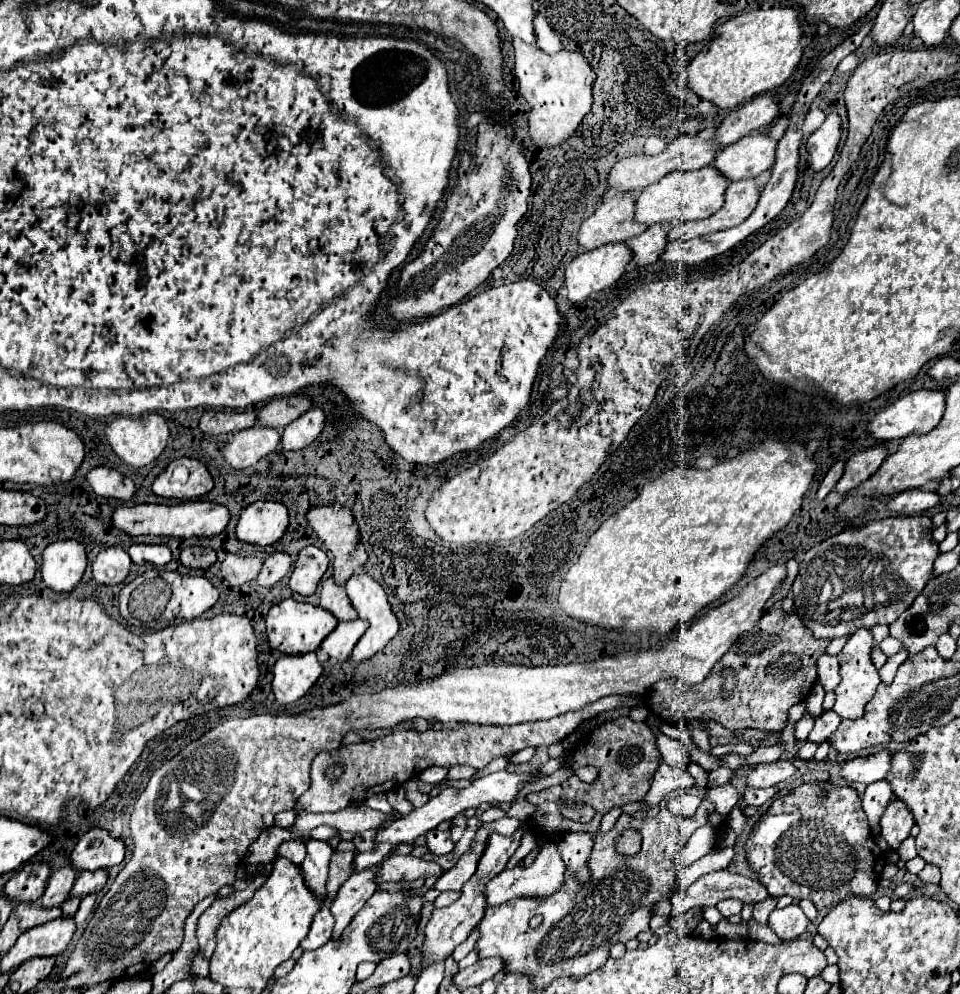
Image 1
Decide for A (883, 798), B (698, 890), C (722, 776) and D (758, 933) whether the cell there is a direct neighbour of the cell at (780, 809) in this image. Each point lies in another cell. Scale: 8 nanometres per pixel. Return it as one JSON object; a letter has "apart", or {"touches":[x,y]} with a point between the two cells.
{"A":{"touches":[866,816]},"B":{"touches":[764,886]},"C":"apart","D":"apart"}

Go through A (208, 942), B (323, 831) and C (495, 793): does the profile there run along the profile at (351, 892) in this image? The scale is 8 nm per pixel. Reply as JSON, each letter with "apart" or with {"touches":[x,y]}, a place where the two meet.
{"A":"apart","B":"apart","C":{"touches":[369,867]}}

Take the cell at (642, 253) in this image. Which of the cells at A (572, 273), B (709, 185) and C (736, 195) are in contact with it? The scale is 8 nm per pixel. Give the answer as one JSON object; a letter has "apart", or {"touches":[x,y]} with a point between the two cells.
{"A":{"touches":[628,249]},"B":{"touches":[661,222]},"C":{"touches":[668,232]}}

